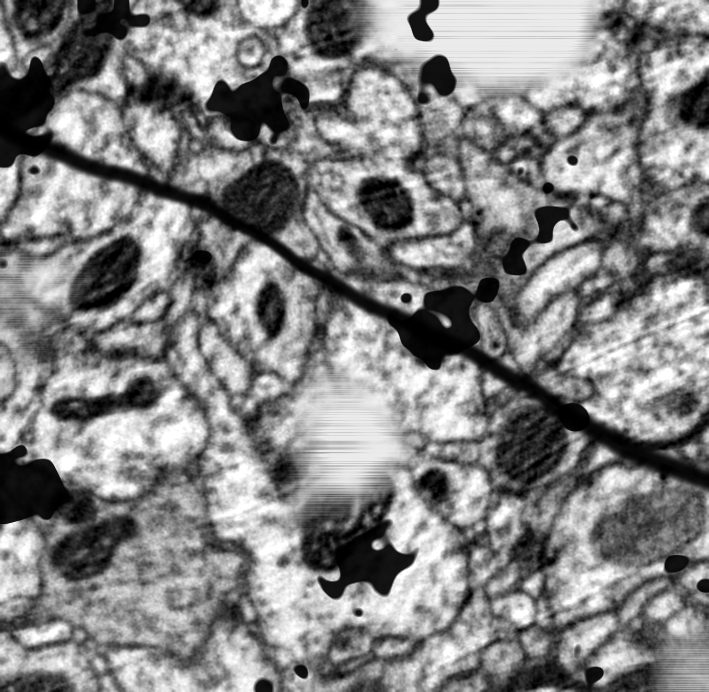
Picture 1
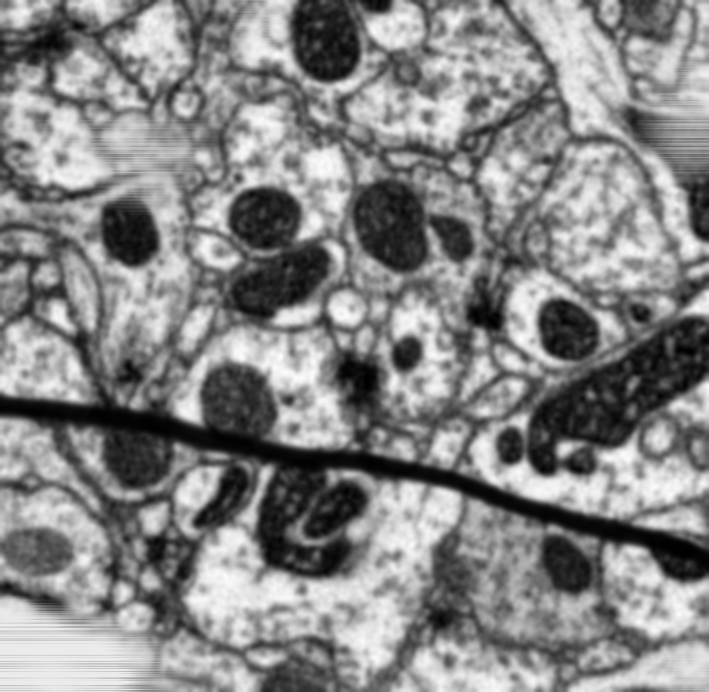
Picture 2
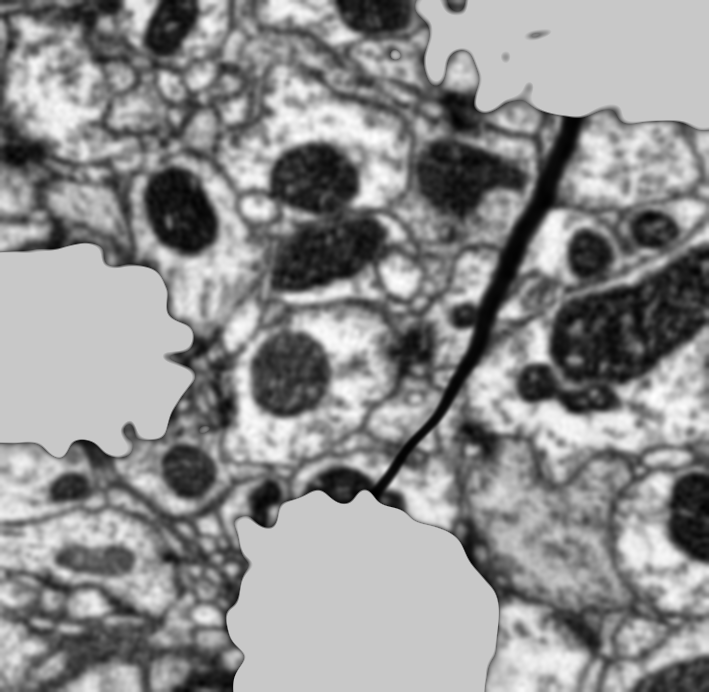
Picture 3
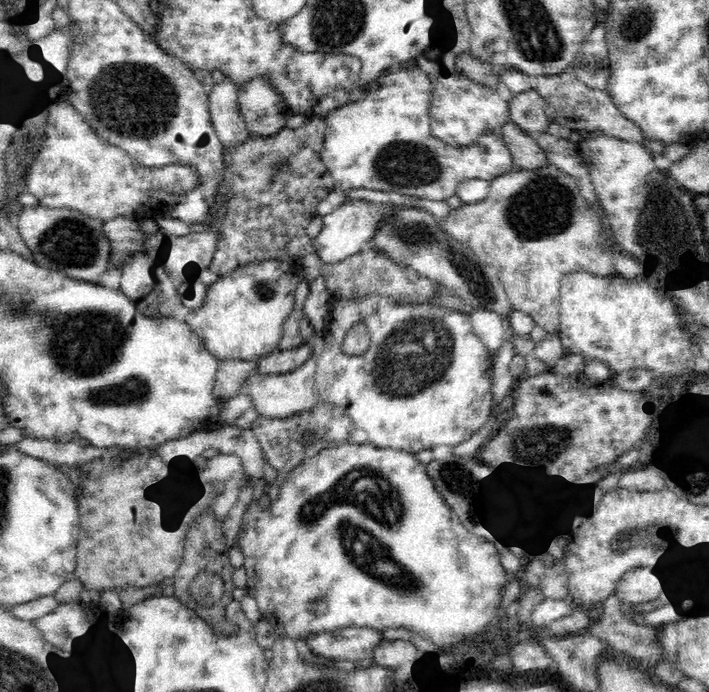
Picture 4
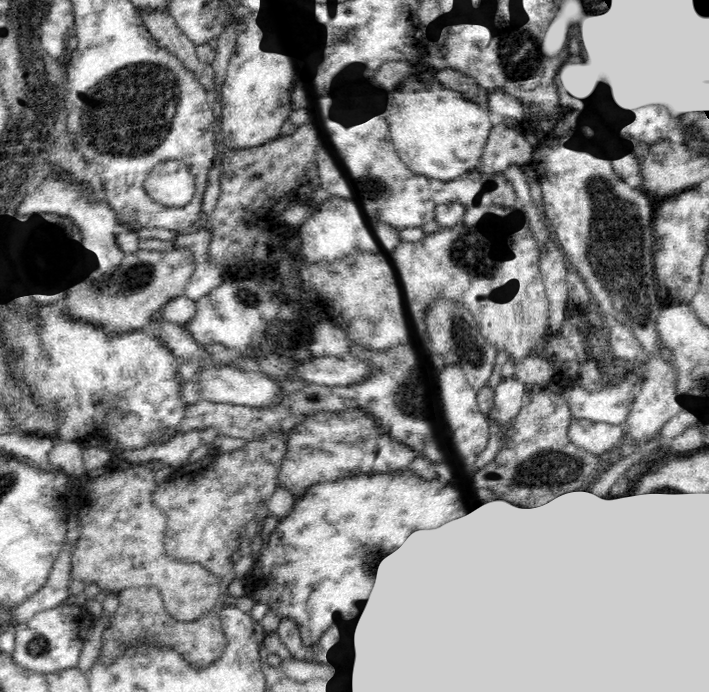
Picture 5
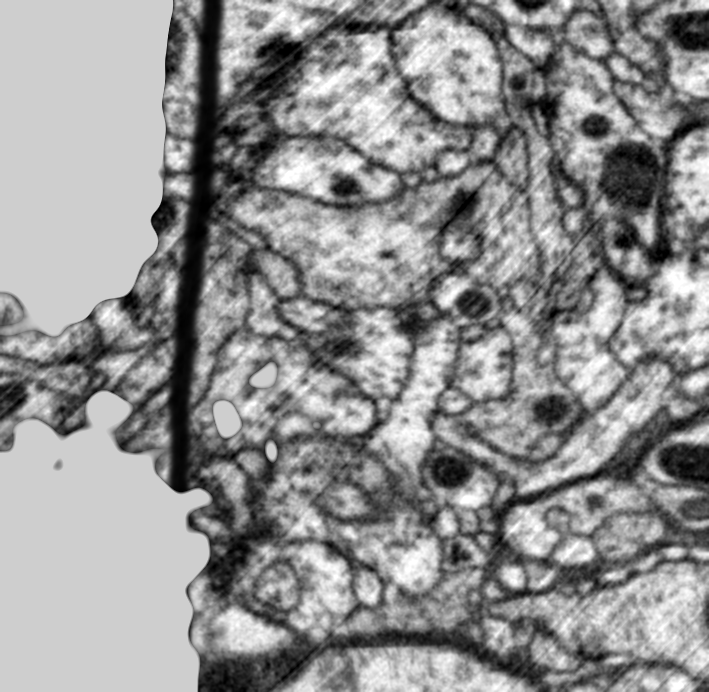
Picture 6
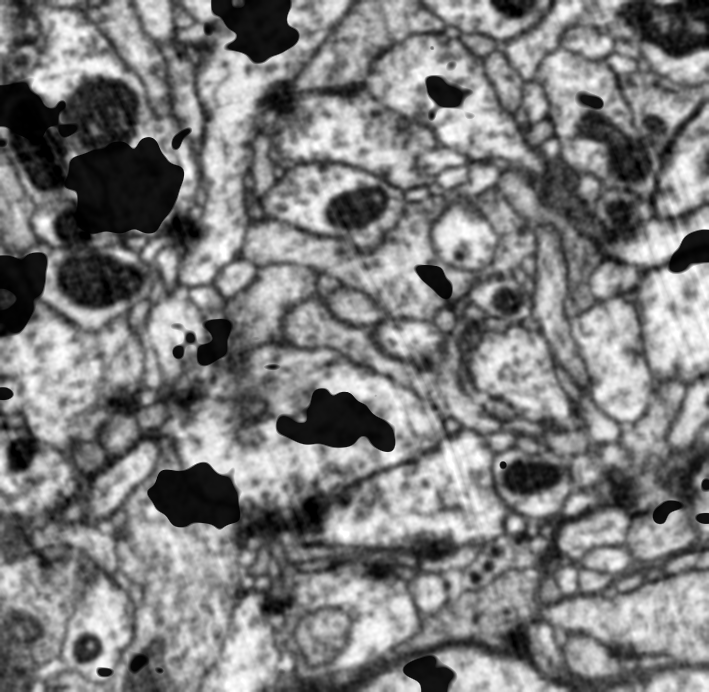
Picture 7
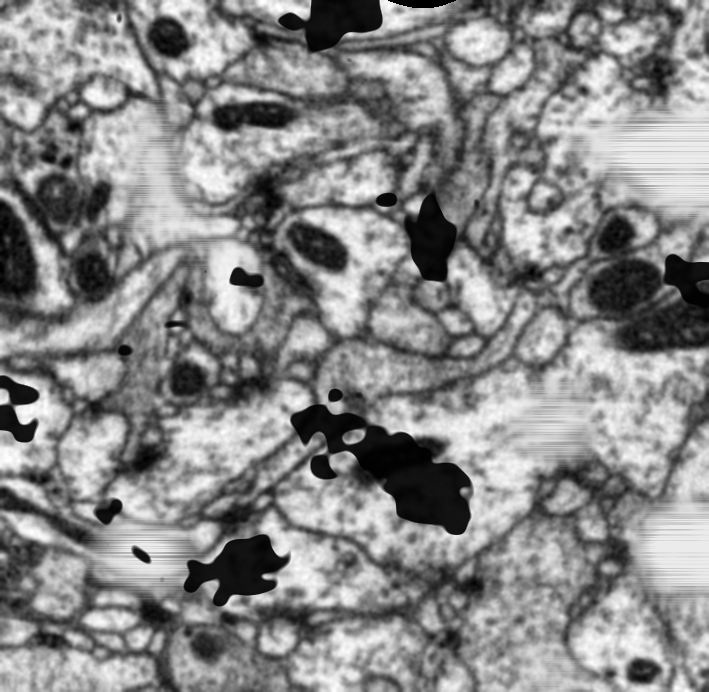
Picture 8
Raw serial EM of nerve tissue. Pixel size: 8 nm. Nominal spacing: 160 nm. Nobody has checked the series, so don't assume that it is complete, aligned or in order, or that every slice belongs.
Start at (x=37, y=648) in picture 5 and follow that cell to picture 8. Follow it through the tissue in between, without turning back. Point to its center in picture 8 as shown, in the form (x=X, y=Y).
(x=620, y=639)

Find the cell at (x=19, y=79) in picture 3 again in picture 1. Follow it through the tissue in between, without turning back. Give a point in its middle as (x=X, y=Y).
(x=602, y=156)

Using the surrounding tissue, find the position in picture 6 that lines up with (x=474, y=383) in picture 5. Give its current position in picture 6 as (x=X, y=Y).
(x=458, y=329)

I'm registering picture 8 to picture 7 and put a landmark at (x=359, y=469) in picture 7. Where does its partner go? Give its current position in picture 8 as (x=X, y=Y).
(x=355, y=533)

